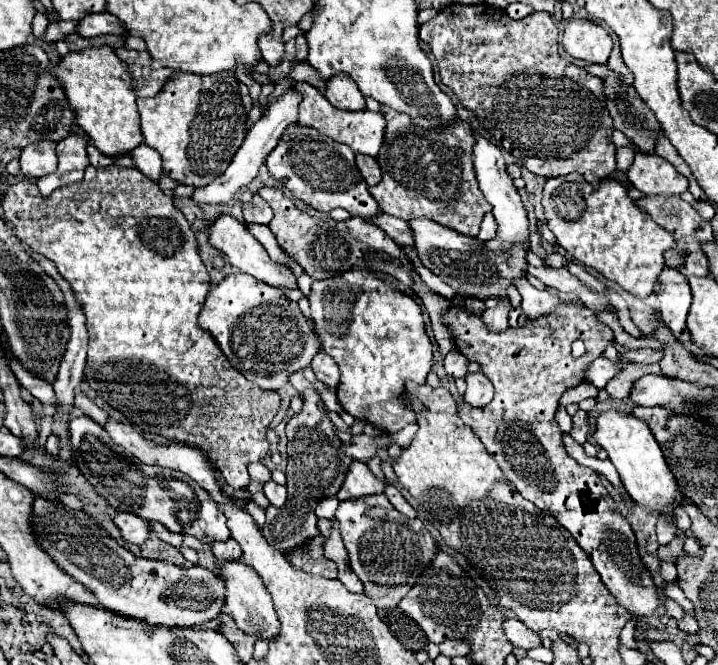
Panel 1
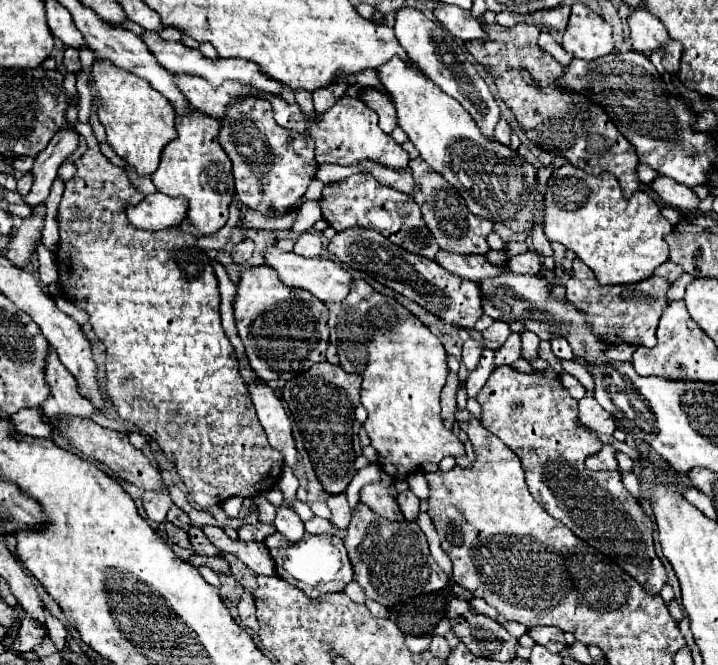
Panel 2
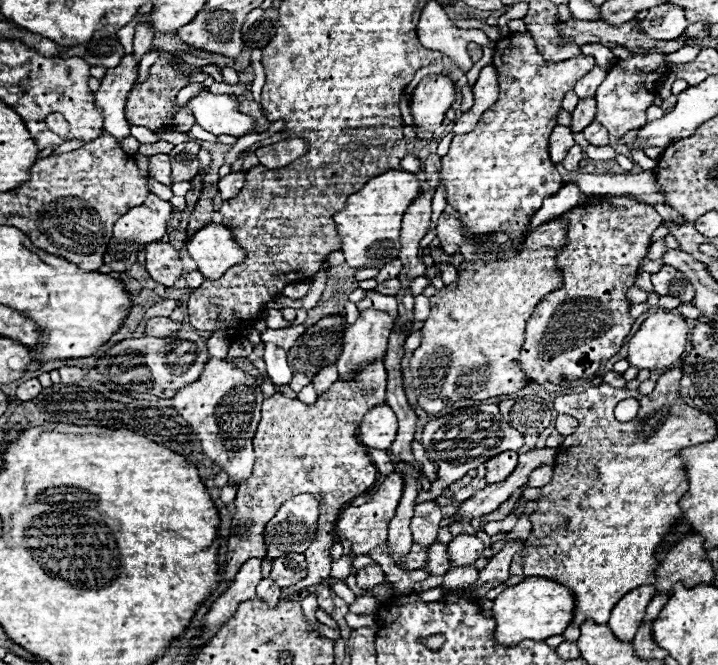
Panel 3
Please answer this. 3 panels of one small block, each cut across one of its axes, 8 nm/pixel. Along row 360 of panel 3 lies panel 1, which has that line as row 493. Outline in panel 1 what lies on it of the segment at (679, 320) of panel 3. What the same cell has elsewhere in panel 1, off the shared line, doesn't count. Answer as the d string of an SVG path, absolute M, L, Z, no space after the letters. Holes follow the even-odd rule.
M618 408L604 410L596 416L596 426L594 426L594 440L600 448L608 452L608 458L616 466L622 484L626 492L632 496L632 500L648 510L654 510L658 514L668 514L674 508L674 498L678 492L678 484L664 460L664 454L650 432L648 424L628 412L622 412Z

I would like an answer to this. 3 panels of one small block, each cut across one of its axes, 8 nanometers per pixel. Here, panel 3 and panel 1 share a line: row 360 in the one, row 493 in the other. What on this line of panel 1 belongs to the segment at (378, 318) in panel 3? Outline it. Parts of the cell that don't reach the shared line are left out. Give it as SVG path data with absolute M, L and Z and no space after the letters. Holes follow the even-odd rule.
M352 460L348 472L346 472L346 478L344 478L344 484L342 488L338 490L336 498L338 500L348 500L350 496L352 498L360 498L360 496L368 496L368 494L378 494L378 492L384 492L384 482L378 480L364 462L360 460Z

